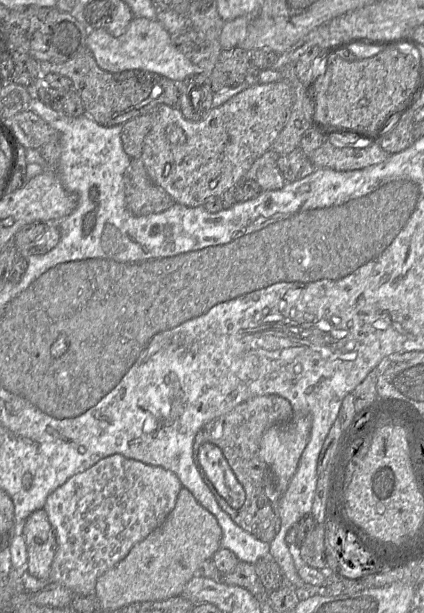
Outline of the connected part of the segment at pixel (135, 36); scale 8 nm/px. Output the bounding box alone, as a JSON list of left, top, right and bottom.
[87,17,202,83]

